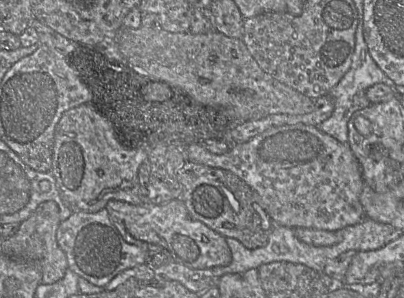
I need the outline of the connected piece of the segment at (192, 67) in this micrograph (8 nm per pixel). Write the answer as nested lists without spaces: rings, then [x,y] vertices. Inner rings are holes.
[[[141,26],[136,29],[121,27],[116,32],[114,36],[114,40],[117,43],[118,48],[125,59],[125,62],[127,62],[134,70],[139,72],[141,75],[150,77],[151,81],[165,82],[169,84],[169,86],[172,89],[181,90],[182,92],[184,92],[185,94],[187,94],[193,100],[195,100],[200,104],[218,106],[229,115],[229,117],[233,122],[242,123],[245,121],[259,120],[273,114],[302,115],[312,112],[315,108],[315,102],[313,99],[307,97],[306,95],[298,92],[292,87],[280,82],[270,74],[266,73],[259,66],[259,64],[254,59],[254,57],[251,55],[247,46],[243,42],[243,39],[241,38],[228,37],[217,30],[208,33],[191,34],[191,33],[172,33],[162,28],[146,28]]]

